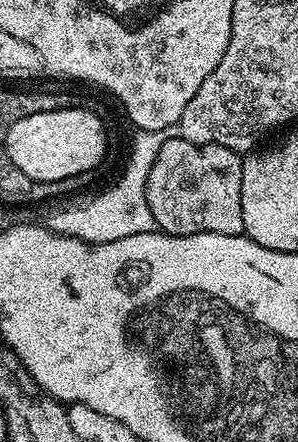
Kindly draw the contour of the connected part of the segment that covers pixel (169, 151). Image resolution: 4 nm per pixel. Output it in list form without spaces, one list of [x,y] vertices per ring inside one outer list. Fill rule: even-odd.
[[[179,138],[165,139],[148,175],[146,198],[156,228],[172,236],[190,234],[244,235],[242,222],[241,153],[217,144],[195,144]]]

